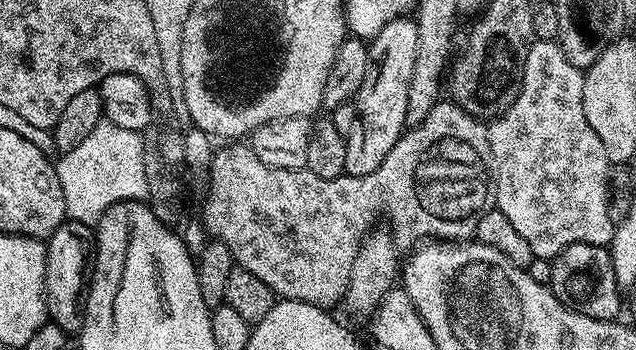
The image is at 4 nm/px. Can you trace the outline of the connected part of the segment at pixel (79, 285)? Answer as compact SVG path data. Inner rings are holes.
M65 219L62 225L45 241L44 290L46 315L49 323L60 326L67 334L77 334L84 326L90 280L94 277L94 250L96 232L91 225Z

